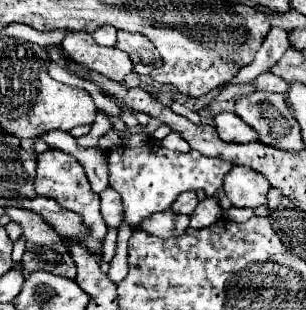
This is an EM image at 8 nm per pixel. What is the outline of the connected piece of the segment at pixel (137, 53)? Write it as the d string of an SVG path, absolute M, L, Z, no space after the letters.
M117 31L117 49L125 51L131 61L133 61L133 69L139 75L149 75L153 69L161 67L161 55L157 53L155 45L149 43L147 37L139 35L139 33L127 33L127 31Z

